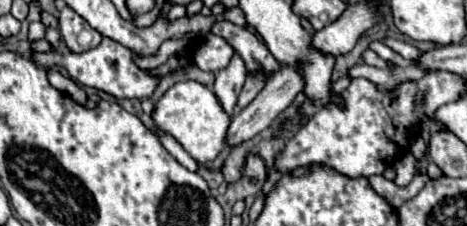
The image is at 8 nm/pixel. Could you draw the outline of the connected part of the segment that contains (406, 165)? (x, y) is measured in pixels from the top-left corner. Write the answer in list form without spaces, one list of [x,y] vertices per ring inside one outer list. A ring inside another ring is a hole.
[[[406,153],[400,161],[396,161],[394,163],[394,167],[396,167],[396,171],[398,171],[398,177],[396,177],[396,185],[400,185],[400,187],[406,187],[410,181],[412,181],[412,177],[414,177],[414,167],[416,167],[416,159],[414,159],[414,155],[412,153]]]

